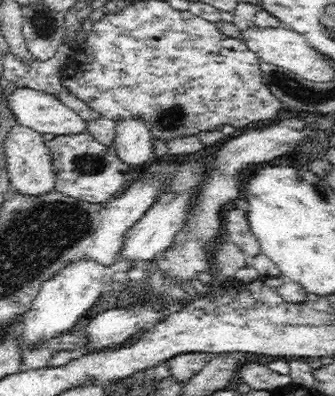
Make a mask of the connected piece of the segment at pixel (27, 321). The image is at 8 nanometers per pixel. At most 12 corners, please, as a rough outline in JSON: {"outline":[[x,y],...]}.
{"outline":[[68,263],[21,317],[22,350],[71,329],[114,282],[140,266]]}

